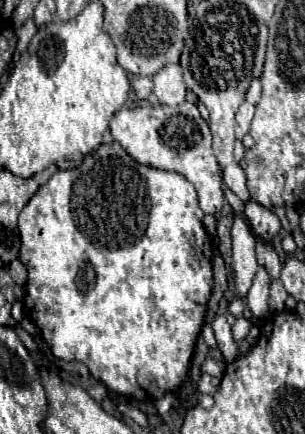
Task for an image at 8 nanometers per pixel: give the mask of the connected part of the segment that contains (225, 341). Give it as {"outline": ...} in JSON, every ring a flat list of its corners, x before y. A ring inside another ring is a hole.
{"outline":[[216,315,210,321,210,325,214,329,214,335,216,335,216,341,218,341,218,347,220,347,222,355,224,355,224,359,226,361,232,361,234,357,238,357,238,345,232,339,232,329,226,323,226,317,224,315]]}

